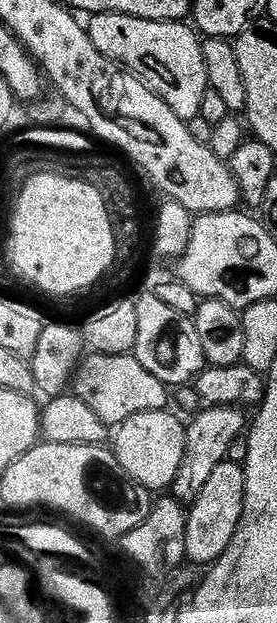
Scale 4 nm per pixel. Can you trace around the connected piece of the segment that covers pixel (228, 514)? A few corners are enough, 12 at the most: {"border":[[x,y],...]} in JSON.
{"border":[[223,462],[188,508],[185,558],[212,565],[243,517],[245,468]]}

